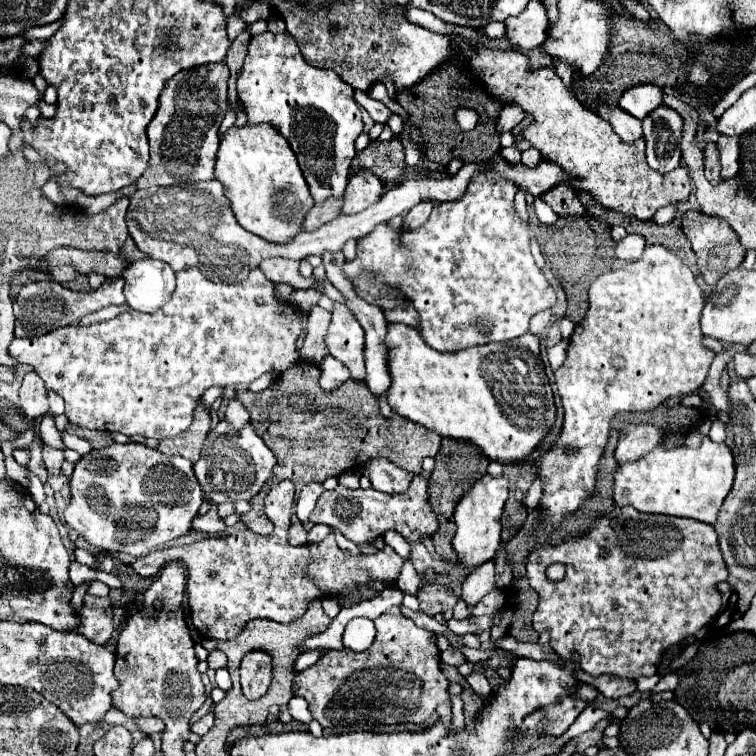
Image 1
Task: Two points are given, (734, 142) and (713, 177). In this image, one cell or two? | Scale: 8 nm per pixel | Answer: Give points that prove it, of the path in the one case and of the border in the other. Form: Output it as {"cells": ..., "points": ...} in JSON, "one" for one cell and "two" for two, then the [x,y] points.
{"cells":"two","points":[[715,142],[717,143],[717,150],[719,150],[720,154],[721,176],[723,177],[723,180]]}

